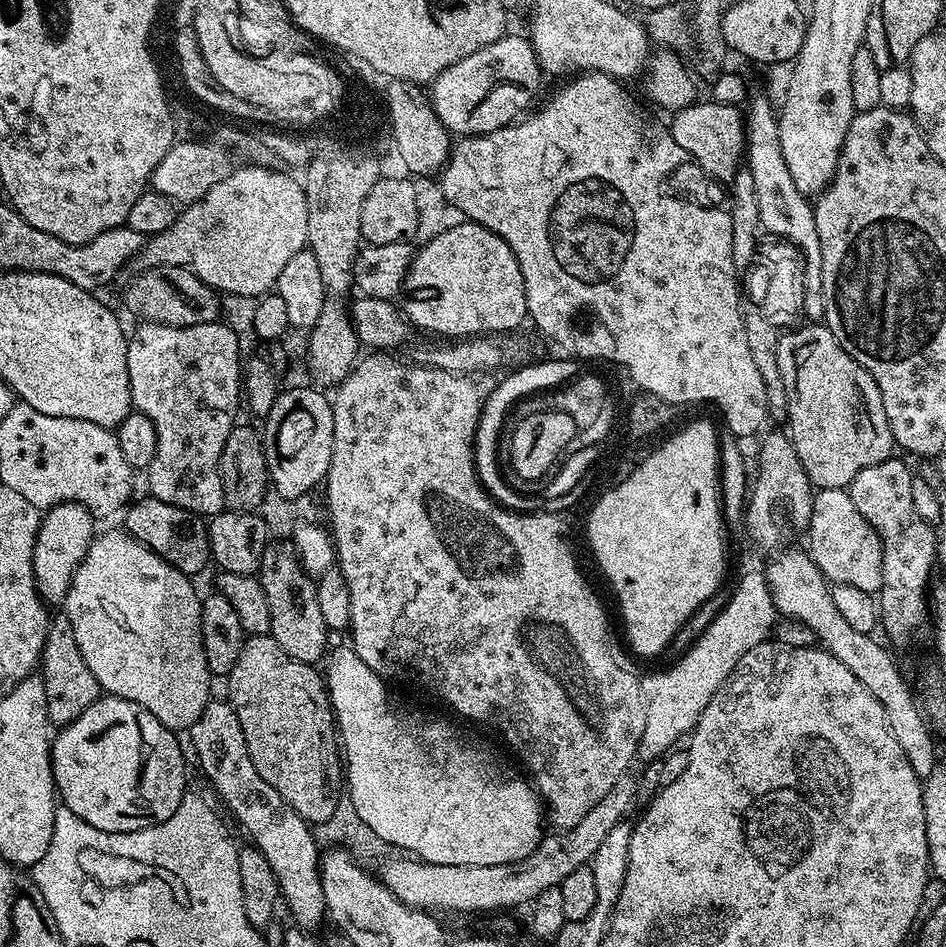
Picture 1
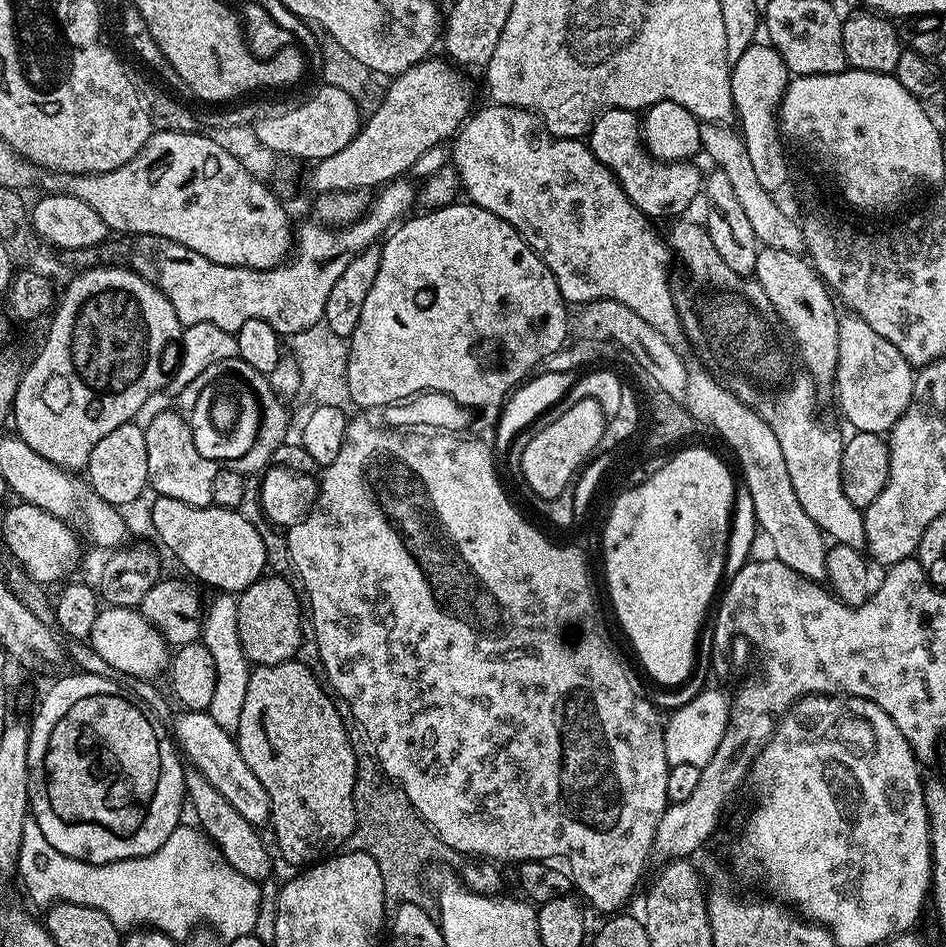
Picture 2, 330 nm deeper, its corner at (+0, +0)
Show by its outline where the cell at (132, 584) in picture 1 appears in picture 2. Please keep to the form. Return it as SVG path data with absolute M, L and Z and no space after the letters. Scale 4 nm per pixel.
M101 607L98 618L94 618L94 630L90 637L93 650L106 662L125 674L142 680L152 680L168 667L170 646L164 635L155 628L136 608Z

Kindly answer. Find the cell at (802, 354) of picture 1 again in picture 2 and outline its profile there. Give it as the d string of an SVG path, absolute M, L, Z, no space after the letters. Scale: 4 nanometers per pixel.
M761 247L757 254L754 279L762 286L762 290L766 290L766 298L770 298L770 302L774 302L774 310L780 315L780 323L786 329L804 371L811 374L817 385L831 385L835 381L836 367L838 366L839 317L838 311L836 312L835 306L832 305L834 296L828 285L801 253L765 247Z

